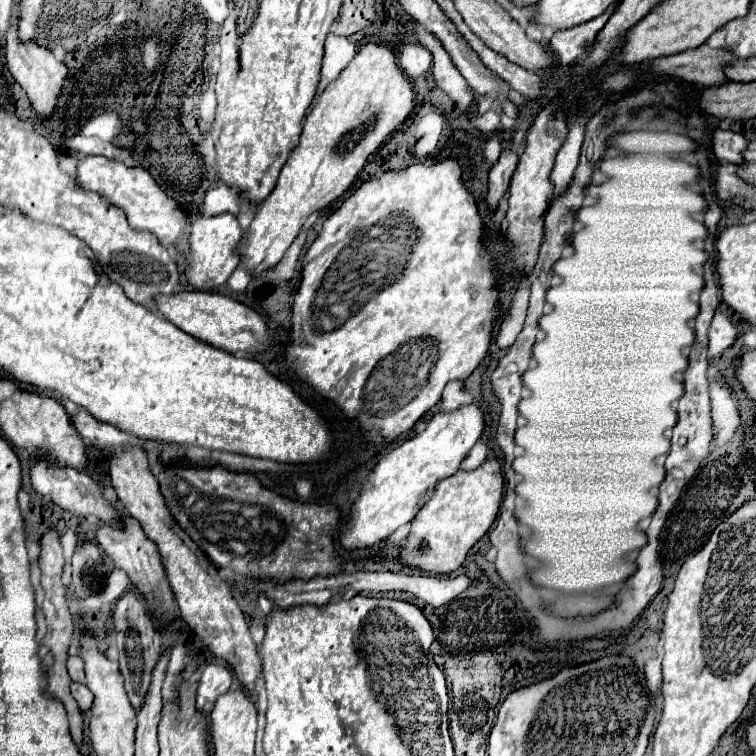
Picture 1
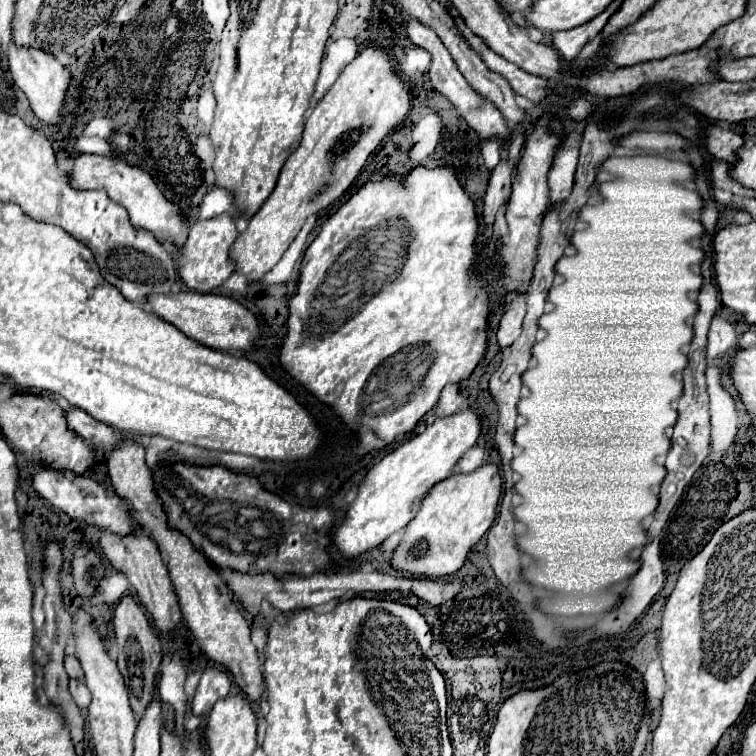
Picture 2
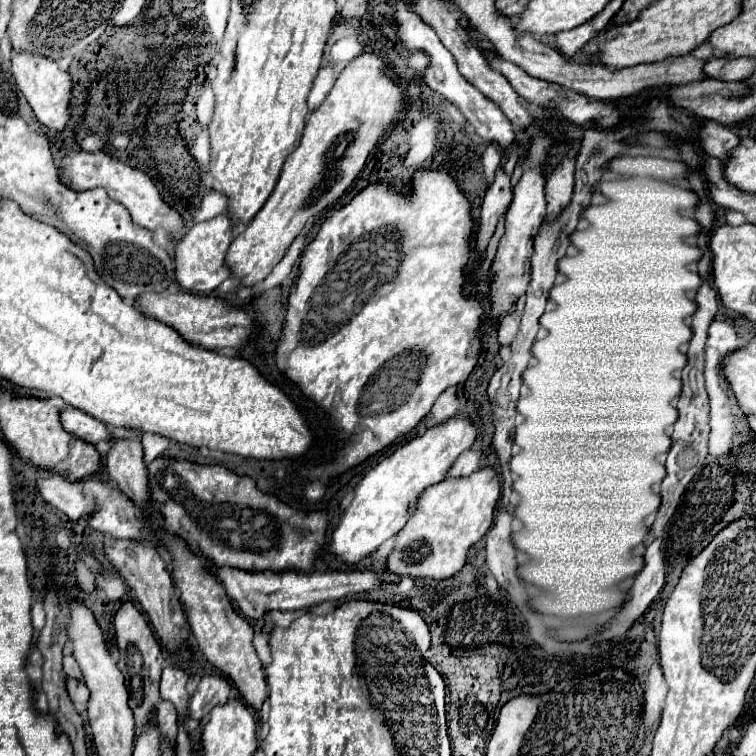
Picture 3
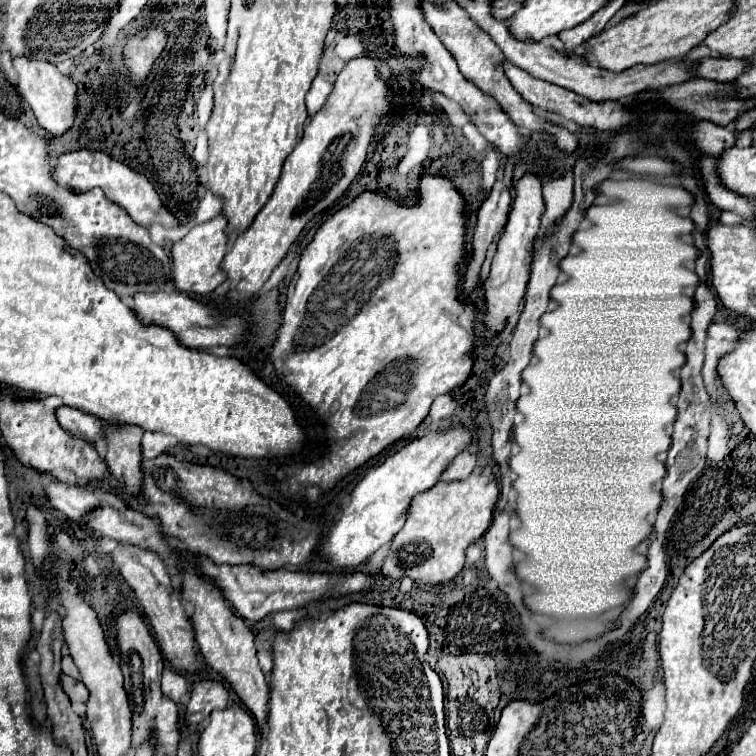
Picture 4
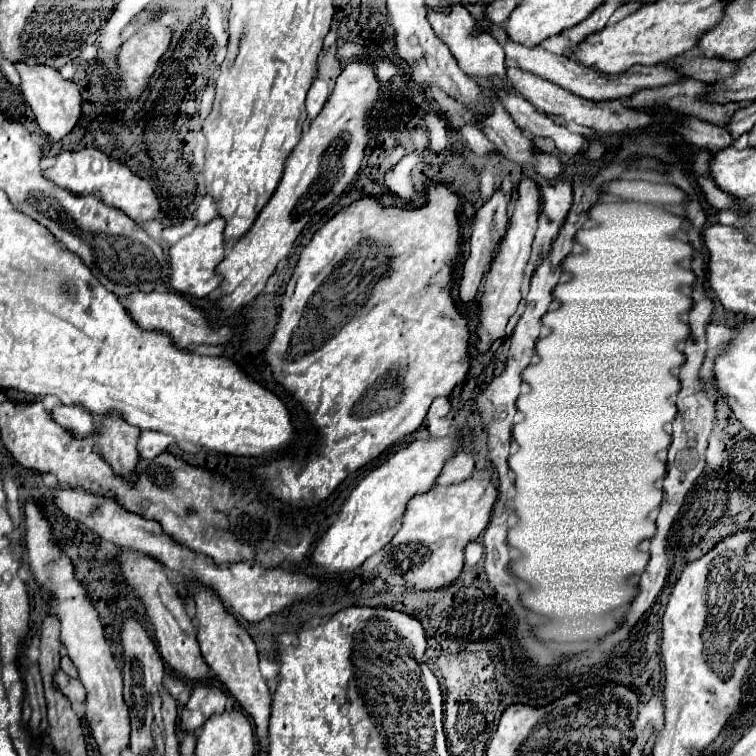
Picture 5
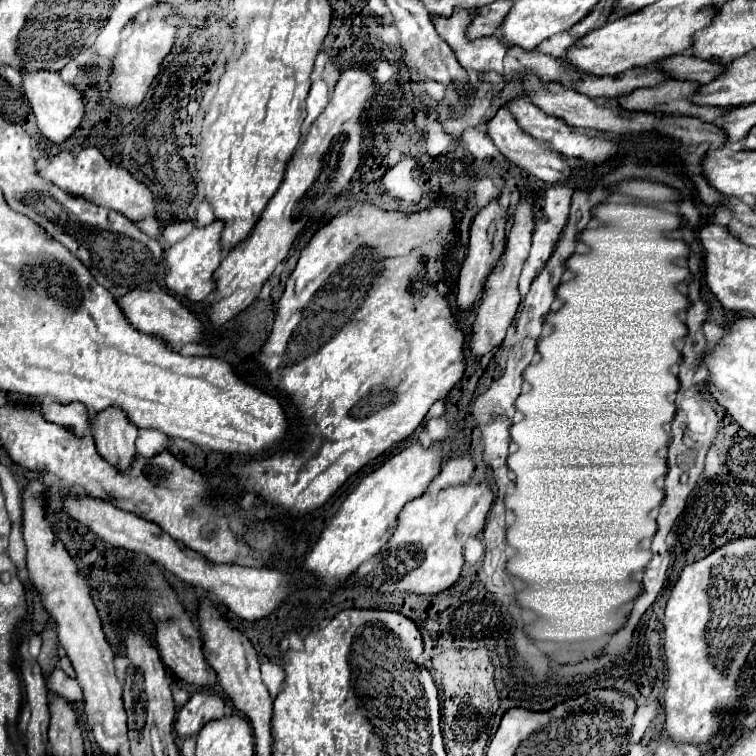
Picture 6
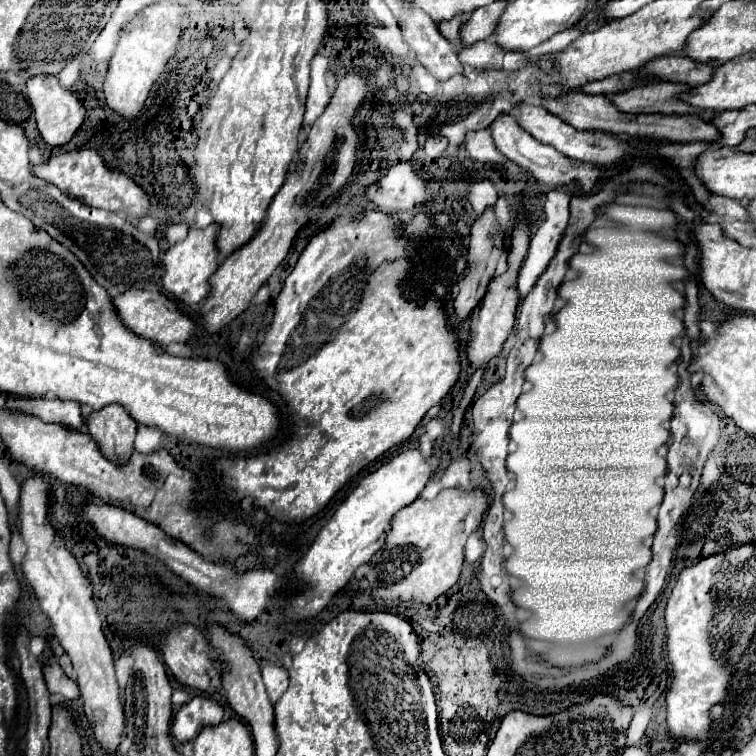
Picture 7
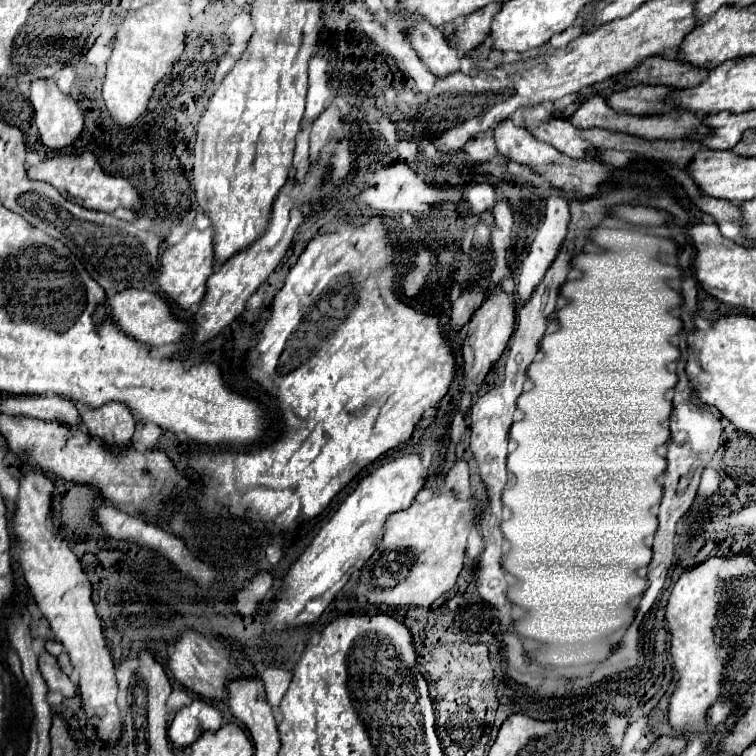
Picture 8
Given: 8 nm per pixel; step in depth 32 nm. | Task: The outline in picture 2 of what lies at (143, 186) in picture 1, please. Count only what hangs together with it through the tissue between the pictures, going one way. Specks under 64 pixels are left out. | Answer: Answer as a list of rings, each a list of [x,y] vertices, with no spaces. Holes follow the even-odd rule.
[[[76,154],[74,166],[70,172],[70,184],[76,190],[104,188],[108,192],[110,200],[122,204],[128,210],[130,220],[132,220],[132,224],[136,224],[136,228],[150,230],[156,236],[162,236],[164,240],[168,240],[172,244],[184,244],[184,240],[188,236],[188,228],[190,228],[188,222],[182,218],[178,208],[162,196],[162,192],[158,190],[158,186],[150,178],[150,174],[144,172],[142,168],[124,164],[124,160],[120,160],[120,158],[108,158],[108,156],[100,156],[100,154]]]

